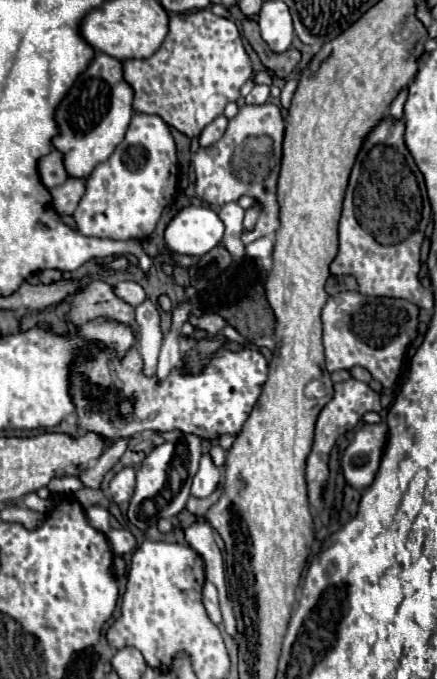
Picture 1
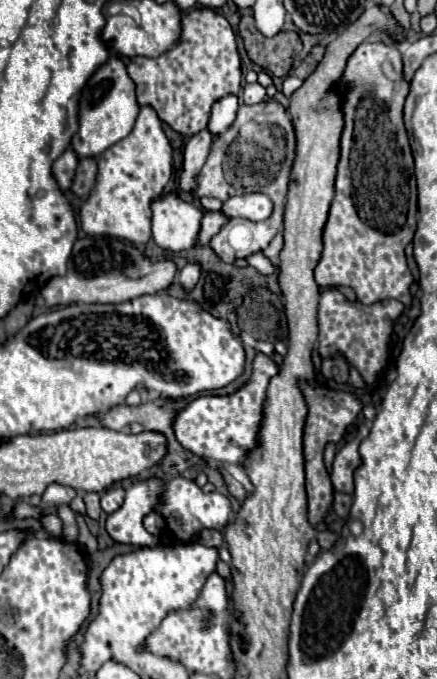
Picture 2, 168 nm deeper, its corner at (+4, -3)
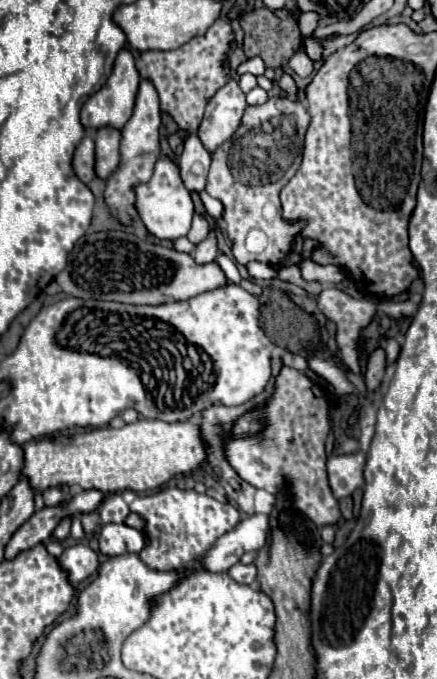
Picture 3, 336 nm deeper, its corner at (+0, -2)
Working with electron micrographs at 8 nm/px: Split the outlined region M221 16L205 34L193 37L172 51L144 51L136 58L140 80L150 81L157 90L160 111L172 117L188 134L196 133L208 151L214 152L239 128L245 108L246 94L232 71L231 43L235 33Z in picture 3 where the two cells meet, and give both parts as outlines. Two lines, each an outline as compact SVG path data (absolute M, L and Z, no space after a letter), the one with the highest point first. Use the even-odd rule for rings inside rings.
M220 16L205 34L193 37L178 49L144 51L136 58L140 80L150 81L157 90L160 111L172 117L188 134L196 133L201 126L209 99L231 78L236 77L229 65L231 43L235 41L235 33L229 23L230 21Z
M238 77L231 78L209 99L201 126L199 139L208 151L214 152L239 128L245 108L246 94L239 87Z

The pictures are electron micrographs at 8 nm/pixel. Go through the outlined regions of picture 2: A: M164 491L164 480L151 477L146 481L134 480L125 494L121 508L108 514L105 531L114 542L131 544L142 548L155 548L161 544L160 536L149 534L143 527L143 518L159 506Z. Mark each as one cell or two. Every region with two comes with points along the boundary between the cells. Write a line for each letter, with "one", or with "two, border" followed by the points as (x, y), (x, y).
A: one

